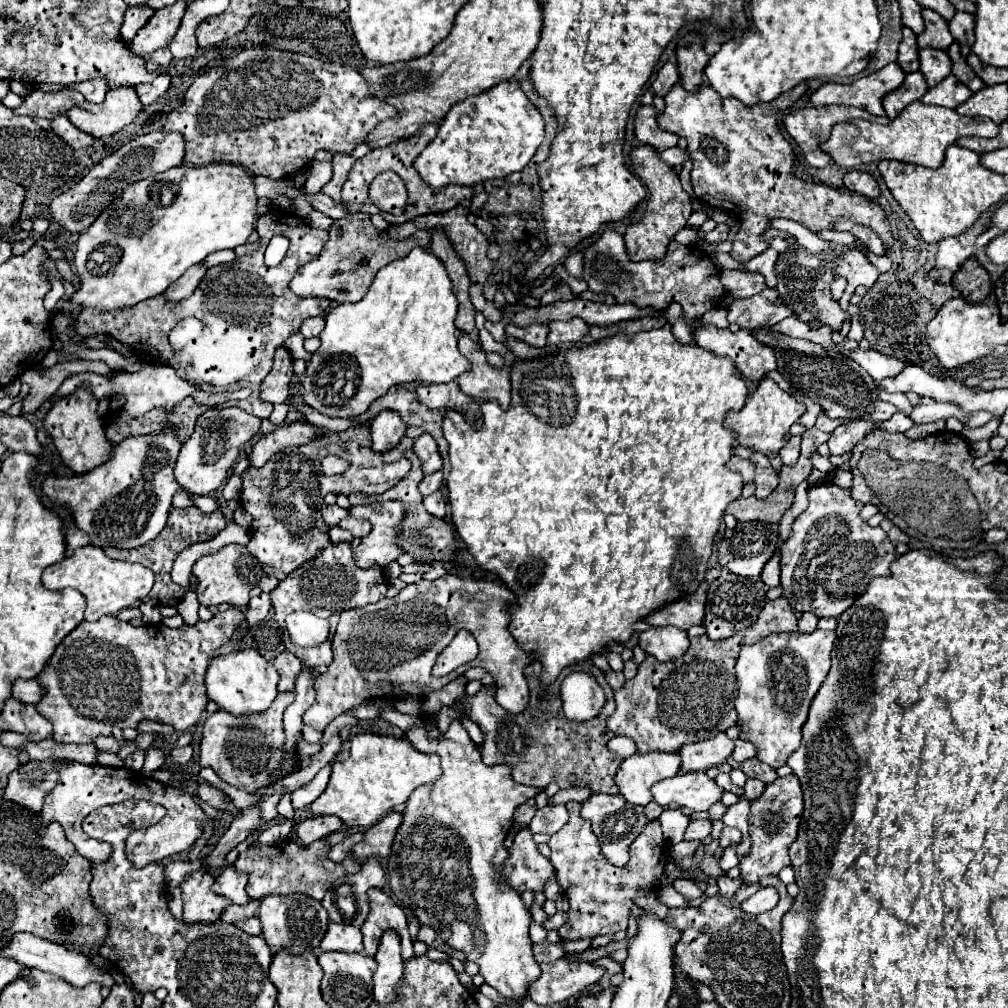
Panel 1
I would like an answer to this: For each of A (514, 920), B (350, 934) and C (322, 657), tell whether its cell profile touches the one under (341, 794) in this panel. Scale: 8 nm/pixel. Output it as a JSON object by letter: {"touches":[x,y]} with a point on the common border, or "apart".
{"A":{"touches":[427,753]},"B":"apart","C":"apart"}

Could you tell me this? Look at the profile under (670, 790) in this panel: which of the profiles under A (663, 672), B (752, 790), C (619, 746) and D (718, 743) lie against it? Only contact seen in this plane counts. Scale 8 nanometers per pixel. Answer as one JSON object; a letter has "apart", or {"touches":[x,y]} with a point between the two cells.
{"A":"apart","B":"apart","C":"apart","D":{"touches":[692,771]}}

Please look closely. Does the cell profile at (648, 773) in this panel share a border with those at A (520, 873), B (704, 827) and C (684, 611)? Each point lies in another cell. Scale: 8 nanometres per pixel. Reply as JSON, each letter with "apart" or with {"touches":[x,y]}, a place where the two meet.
{"A":"apart","B":"apart","C":"apart"}

